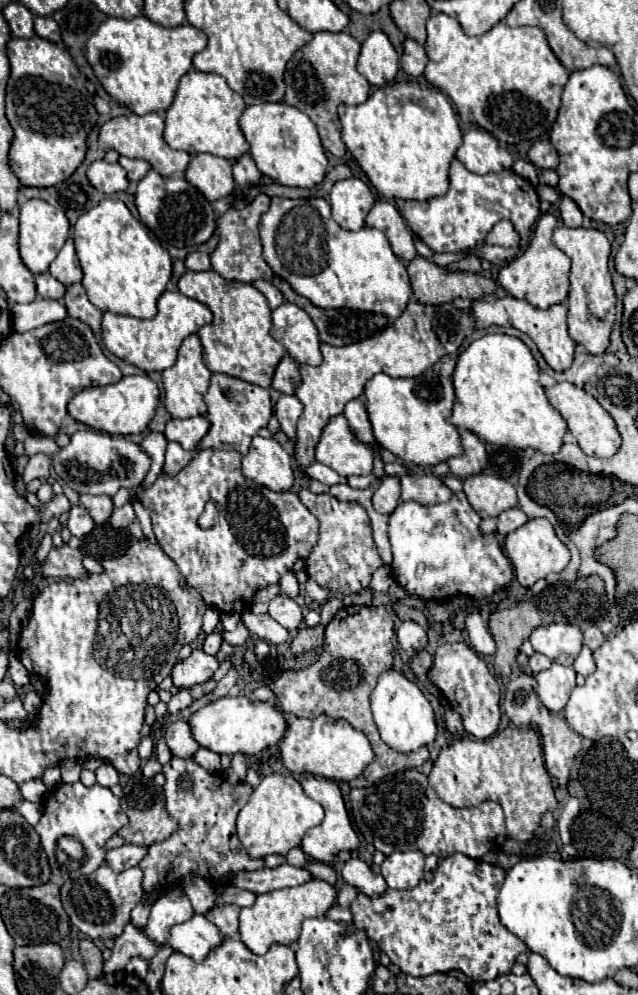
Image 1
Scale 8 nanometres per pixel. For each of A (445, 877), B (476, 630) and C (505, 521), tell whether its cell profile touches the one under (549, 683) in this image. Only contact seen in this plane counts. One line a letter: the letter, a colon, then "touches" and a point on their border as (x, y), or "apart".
A: apart
B: apart
C: apart

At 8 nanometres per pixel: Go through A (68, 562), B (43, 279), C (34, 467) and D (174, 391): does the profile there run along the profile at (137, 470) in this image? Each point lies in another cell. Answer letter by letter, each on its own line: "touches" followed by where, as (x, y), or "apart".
A: apart
B: apart
C: touches (51, 465)
D: apart

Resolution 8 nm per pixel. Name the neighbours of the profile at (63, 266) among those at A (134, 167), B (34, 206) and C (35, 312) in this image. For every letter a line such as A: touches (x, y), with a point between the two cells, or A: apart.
A: apart
B: touches (58, 252)
C: apart

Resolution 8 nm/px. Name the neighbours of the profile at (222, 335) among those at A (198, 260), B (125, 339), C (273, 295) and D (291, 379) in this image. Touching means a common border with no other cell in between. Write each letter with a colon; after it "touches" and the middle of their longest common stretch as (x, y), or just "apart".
A: touches (198, 271)
B: touches (202, 303)
C: touches (262, 295)
D: touches (274, 369)

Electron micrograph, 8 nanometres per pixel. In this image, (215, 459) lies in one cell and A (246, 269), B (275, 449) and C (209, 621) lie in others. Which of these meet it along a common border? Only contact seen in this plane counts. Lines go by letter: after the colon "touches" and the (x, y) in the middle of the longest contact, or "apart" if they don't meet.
A: apart
B: touches (258, 483)
C: touches (215, 608)

